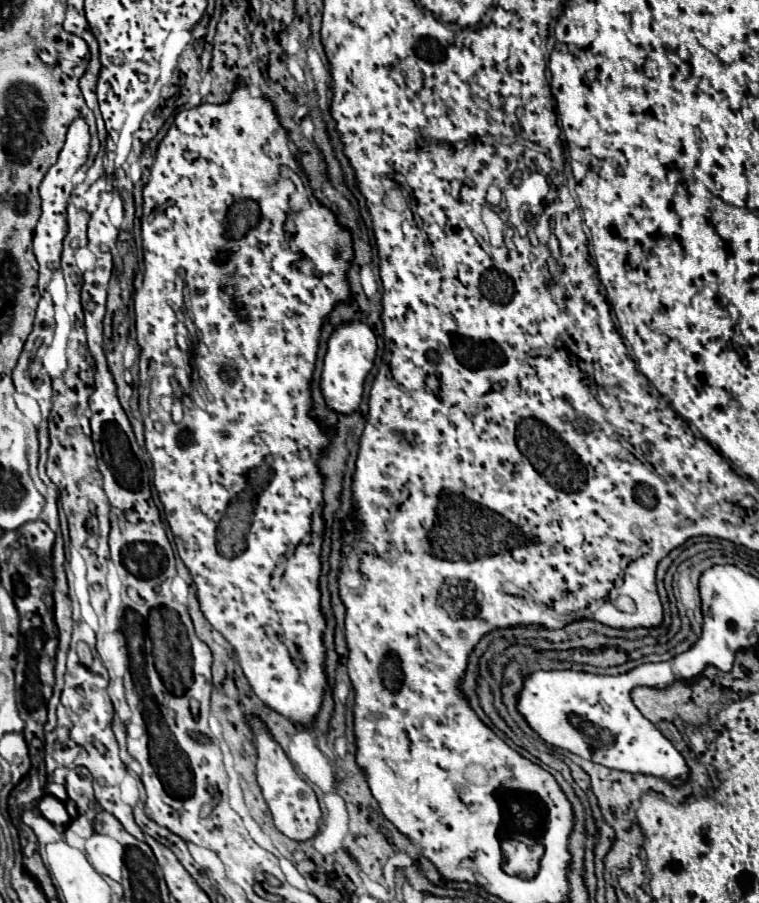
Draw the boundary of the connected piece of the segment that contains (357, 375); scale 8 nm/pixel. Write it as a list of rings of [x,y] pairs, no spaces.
[[[347,321],[335,327],[335,331],[327,341],[323,373],[319,381],[323,399],[329,411],[349,415],[359,407],[361,395],[363,395],[363,381],[373,367],[375,353],[377,353],[377,339],[375,339],[375,333],[369,329],[369,325],[361,321]]]

